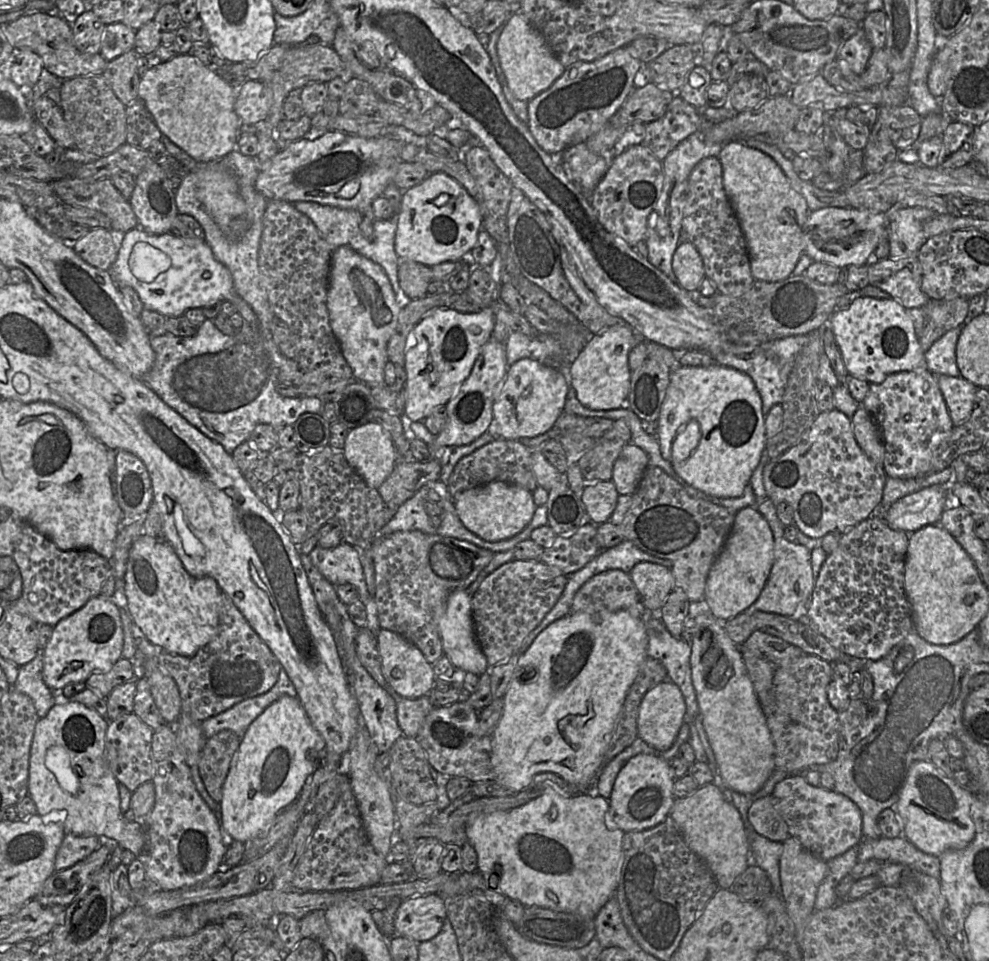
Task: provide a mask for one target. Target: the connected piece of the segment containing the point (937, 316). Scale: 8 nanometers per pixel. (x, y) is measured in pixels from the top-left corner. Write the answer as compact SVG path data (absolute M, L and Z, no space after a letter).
M957 297L951 300L938 300L930 308L930 318L920 335L922 350L927 351L942 335L967 321L969 299Z

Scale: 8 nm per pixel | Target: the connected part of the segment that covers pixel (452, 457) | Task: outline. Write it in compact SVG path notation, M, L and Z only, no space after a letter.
M486 431L470 444L461 446L445 446L437 449L434 453L434 458L437 459L441 464L439 482L447 485L455 466L461 458L471 454L475 450L481 448L493 440L494 436L490 432Z

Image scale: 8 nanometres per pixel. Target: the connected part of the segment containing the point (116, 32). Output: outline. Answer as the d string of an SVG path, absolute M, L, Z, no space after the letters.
M122 22L107 24L103 31L101 55L110 61L134 49L135 35L136 30Z

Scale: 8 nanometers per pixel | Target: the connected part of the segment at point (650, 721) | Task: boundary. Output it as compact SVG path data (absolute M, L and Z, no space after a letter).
M665 680L644 695L638 714L638 737L659 751L668 750L684 723L686 702L680 688Z

